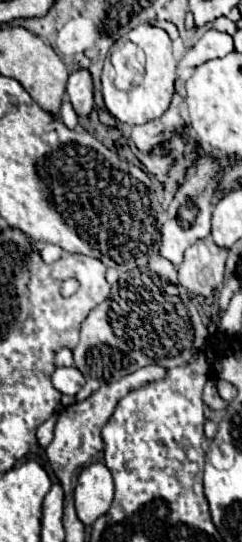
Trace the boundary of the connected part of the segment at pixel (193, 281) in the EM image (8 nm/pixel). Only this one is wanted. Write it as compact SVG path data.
M202 238L184 252L184 262L178 268L180 284L198 296L208 298L214 288L224 282L226 250L220 250L210 238Z

